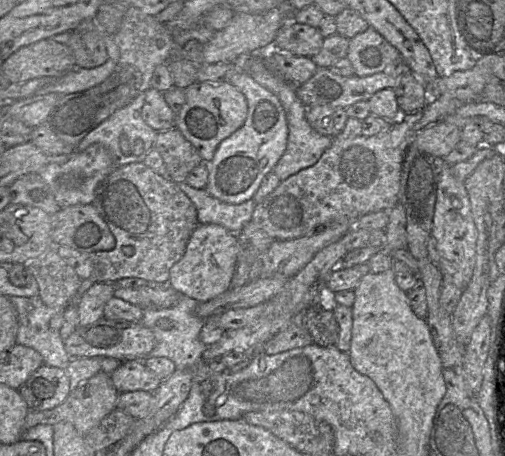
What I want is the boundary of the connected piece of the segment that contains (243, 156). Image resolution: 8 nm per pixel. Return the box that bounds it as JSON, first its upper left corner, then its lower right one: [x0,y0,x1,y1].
[205,71,288,204]

